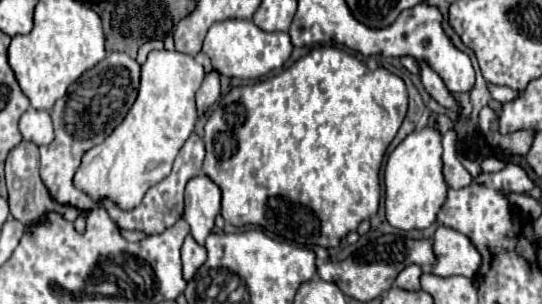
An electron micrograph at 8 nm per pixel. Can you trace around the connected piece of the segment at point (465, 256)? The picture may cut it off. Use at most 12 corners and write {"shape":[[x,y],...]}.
{"shape":[[439,226],[437,276],[475,278],[481,254],[467,234]]}

